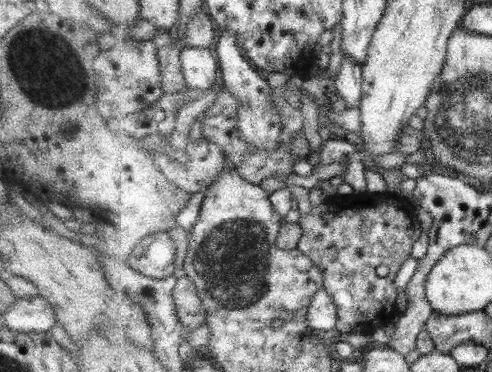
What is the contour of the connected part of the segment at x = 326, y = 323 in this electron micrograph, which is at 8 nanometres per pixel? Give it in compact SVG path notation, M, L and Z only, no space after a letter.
M320 290L313 299L308 314L309 326L321 334L336 333L338 306L326 290Z

